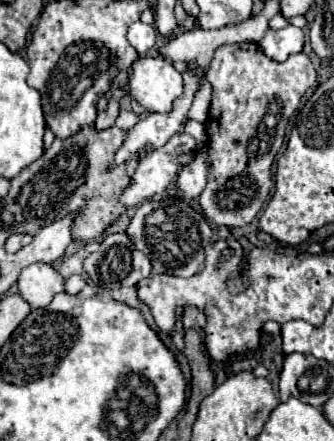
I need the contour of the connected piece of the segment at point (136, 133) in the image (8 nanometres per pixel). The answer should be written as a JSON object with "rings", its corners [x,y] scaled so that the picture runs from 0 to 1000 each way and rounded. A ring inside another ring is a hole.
{"rings":[[[548,163],[554,177],[554,204],[542,222],[530,222],[518,236],[518,254],[506,259],[446,259],[416,281],[404,281],[383,297],[380,313],[356,345],[344,349],[344,372],[368,372],[404,354],[428,331],[446,336],[482,336],[518,304],[542,299],[542,281],[560,268],[560,249],[572,240],[572,227],[590,209],[590,177],[572,163]]]}

